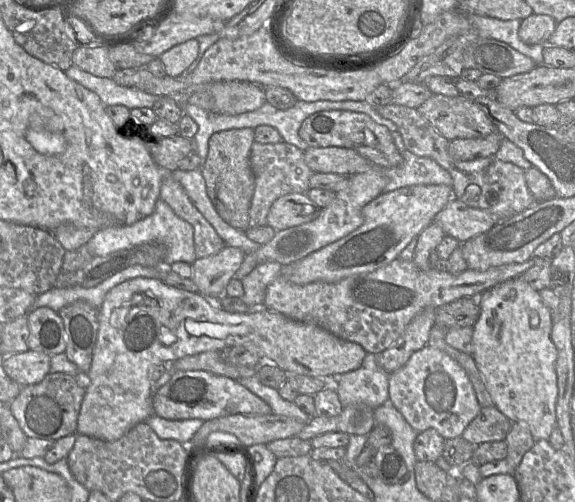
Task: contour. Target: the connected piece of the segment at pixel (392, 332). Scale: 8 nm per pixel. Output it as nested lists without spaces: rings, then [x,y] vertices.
[[[532,256],[523,263],[491,267],[486,271],[466,270],[452,275],[436,268],[421,270],[413,260],[397,258],[373,272],[352,275],[335,283],[297,285],[279,275],[267,287],[263,306],[291,319],[316,324],[341,339],[361,345],[368,353],[378,354],[390,348],[424,308],[437,308],[463,297],[475,298],[521,276],[533,264]]]

